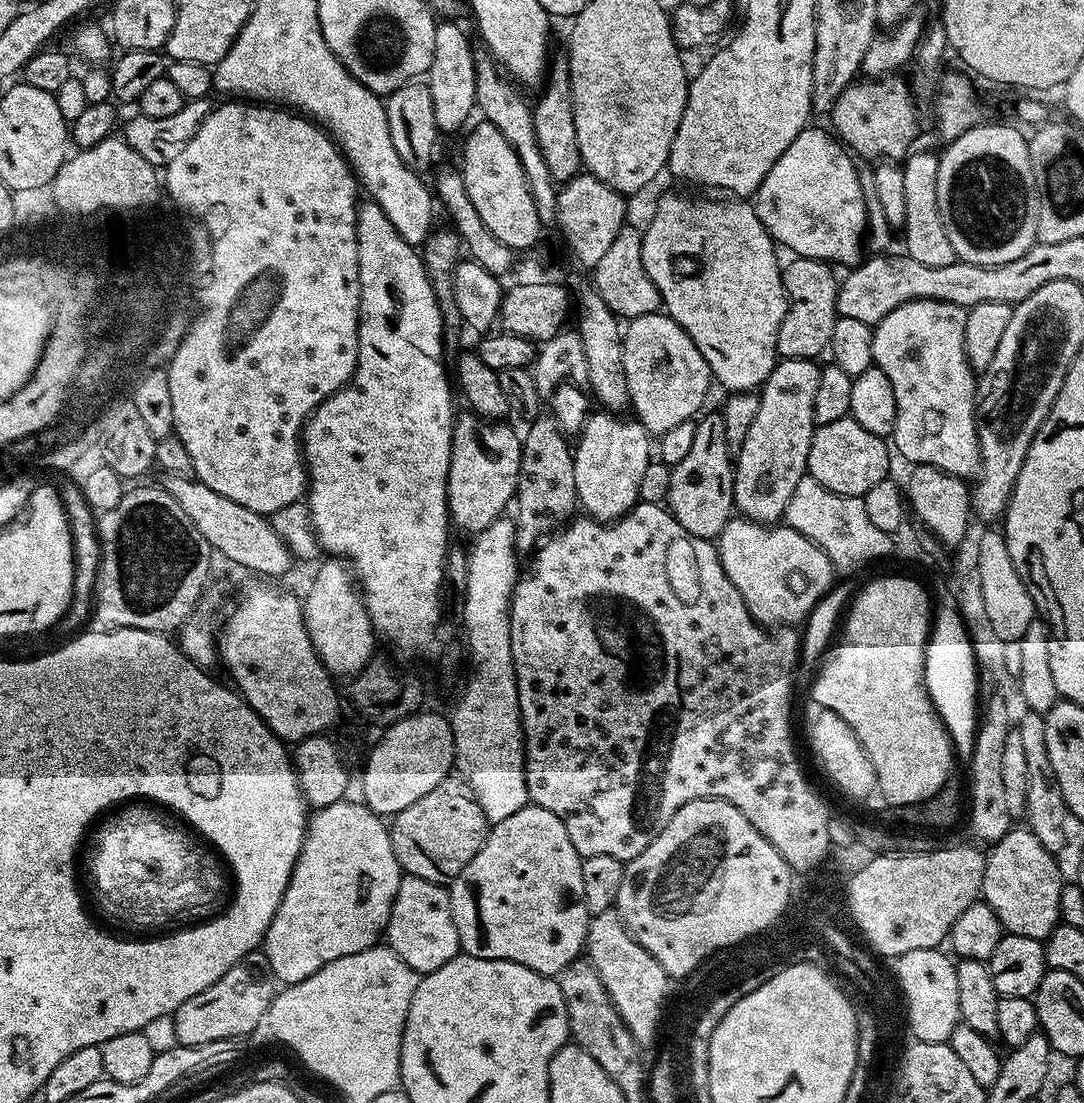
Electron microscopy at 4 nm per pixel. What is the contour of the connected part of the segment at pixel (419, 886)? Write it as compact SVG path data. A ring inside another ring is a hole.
M407 874L400 877L398 894L388 919L386 944L398 954L398 958L402 958L402 962L406 962L406 966L421 974L438 970L438 966L446 966L446 962L461 955L458 926L454 926L448 894L445 885L426 882L426 878Z

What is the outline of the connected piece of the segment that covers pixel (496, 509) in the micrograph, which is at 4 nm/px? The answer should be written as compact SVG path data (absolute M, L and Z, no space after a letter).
M471 410L455 417L452 426L452 449L450 450L450 470L448 471L448 519L451 527L460 532L475 534L486 530L490 522L505 515L504 507L513 503L516 483L520 477L521 437L508 422L485 420Z

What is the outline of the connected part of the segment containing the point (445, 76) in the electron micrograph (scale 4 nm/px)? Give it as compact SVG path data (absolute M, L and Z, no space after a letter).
M456 22L437 23L434 30L434 58L426 73L430 98L434 101L434 122L441 133L456 132L468 119L476 106L476 58L468 36Z

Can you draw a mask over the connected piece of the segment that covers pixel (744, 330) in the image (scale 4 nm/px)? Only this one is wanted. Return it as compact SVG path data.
M668 192L656 204L656 209L652 212L652 221L645 227L642 232L642 266L646 266L646 274L650 274L650 282L660 295L660 303L663 311L698 346L702 358L706 358L708 369L712 371L713 381L717 385L721 384L724 388L729 388L729 393L738 392L751 393L759 389L767 380L769 374L776 369L778 363L778 353L776 343L778 342L778 330L784 321L784 315L788 309L788 295L784 292L784 278L782 275L781 261L776 261L777 245L774 243L772 235L768 233L766 226L759 221L753 205L744 198L720 198L724 200L699 200L696 196L679 196L676 192Z

